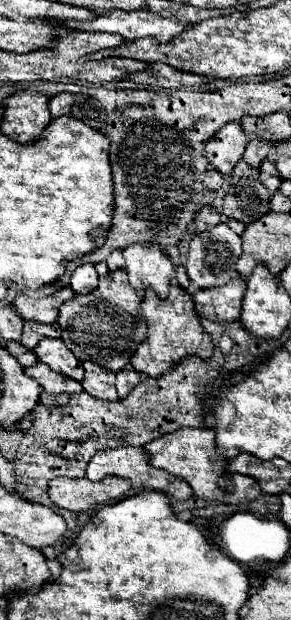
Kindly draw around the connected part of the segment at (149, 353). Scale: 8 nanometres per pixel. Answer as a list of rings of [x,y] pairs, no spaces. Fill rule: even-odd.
[[[172,286],[172,292],[168,294],[166,300],[156,300],[156,296],[144,292],[140,314],[146,320],[148,336],[130,358],[130,366],[136,368],[136,372],[146,374],[150,378],[160,378],[184,356],[200,356],[202,360],[208,360],[212,356],[214,344],[210,336],[204,332],[204,328],[200,326],[200,318],[196,316],[192,296],[186,290]]]

